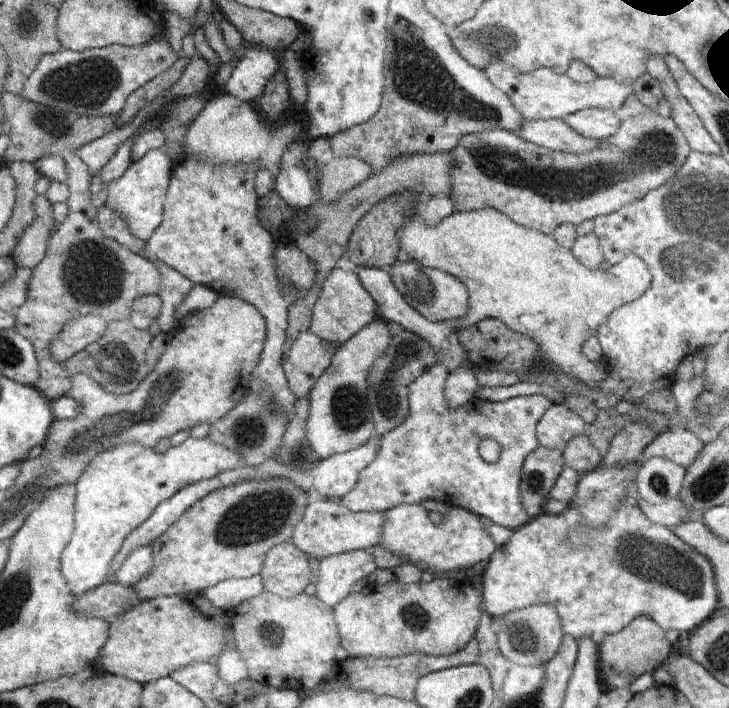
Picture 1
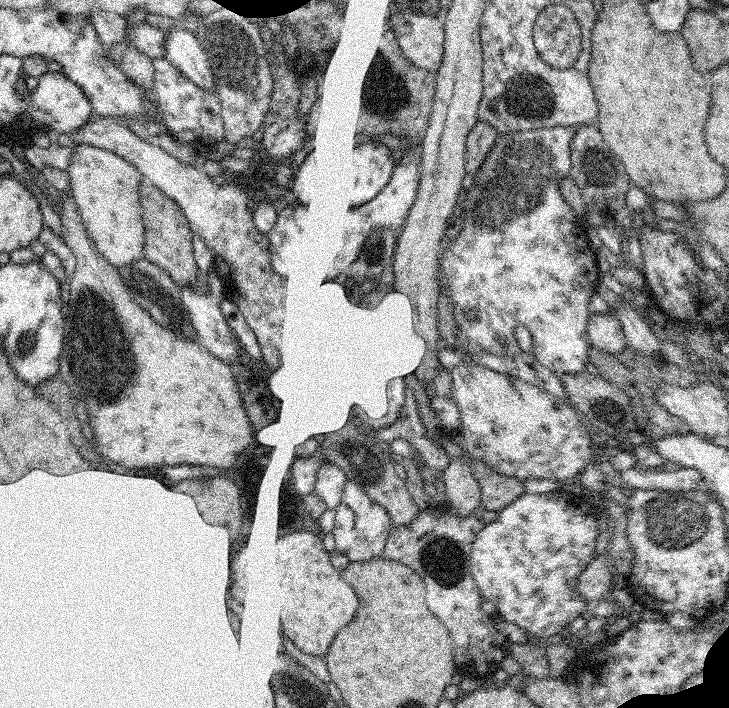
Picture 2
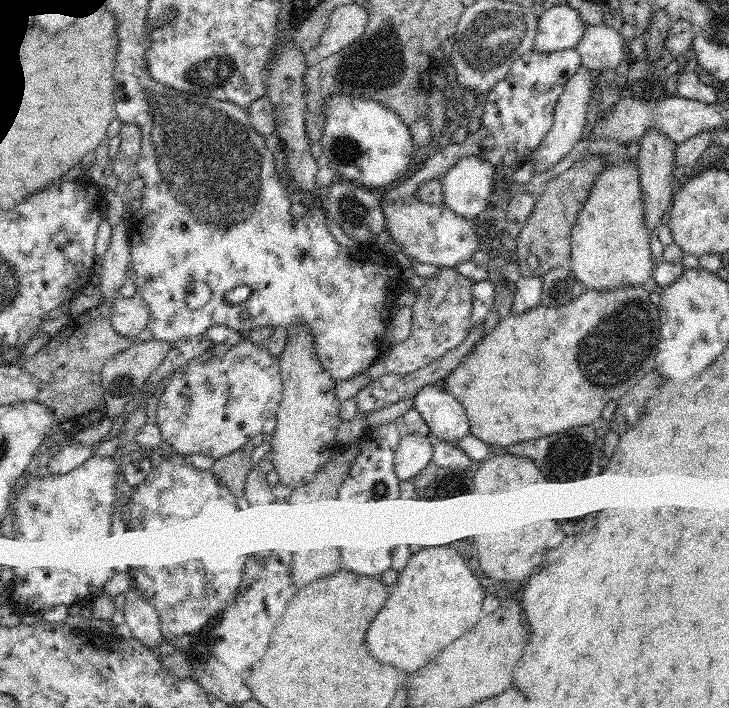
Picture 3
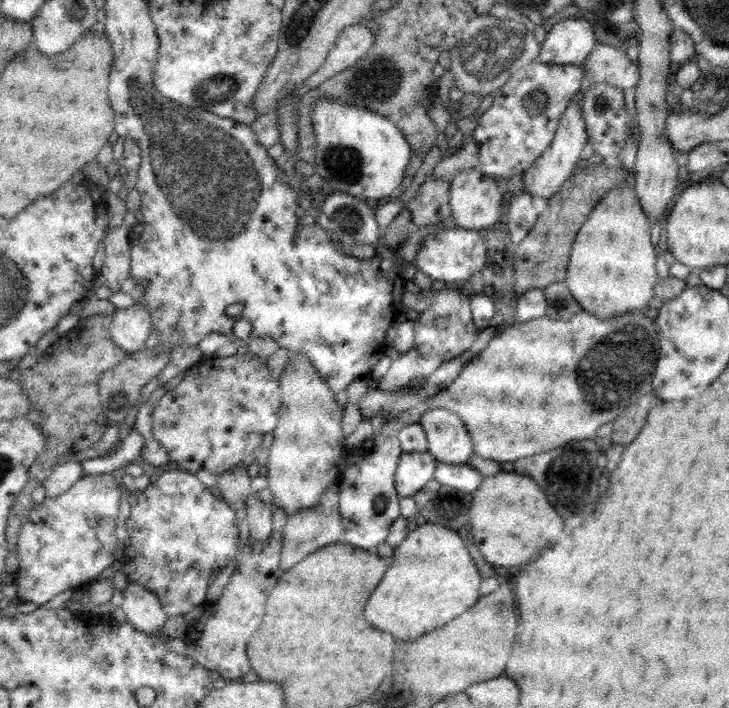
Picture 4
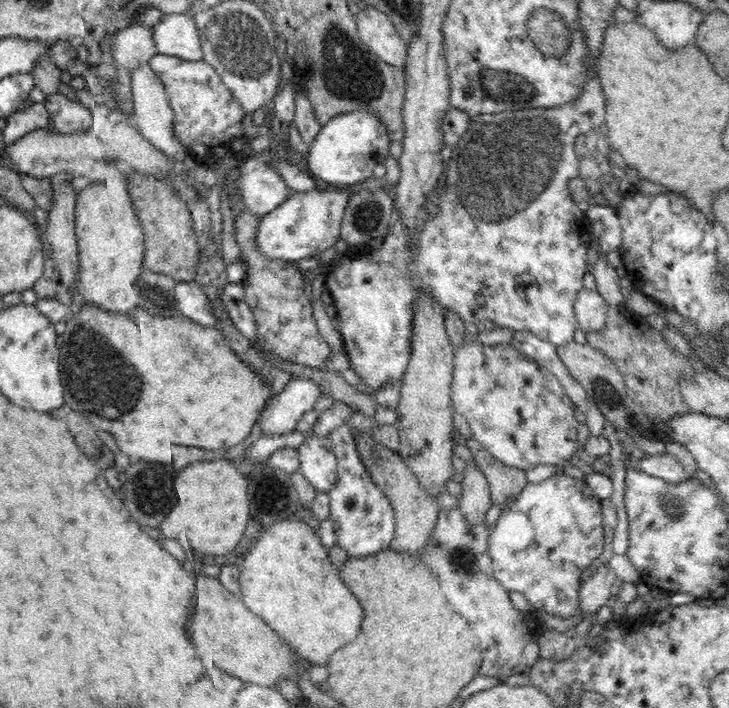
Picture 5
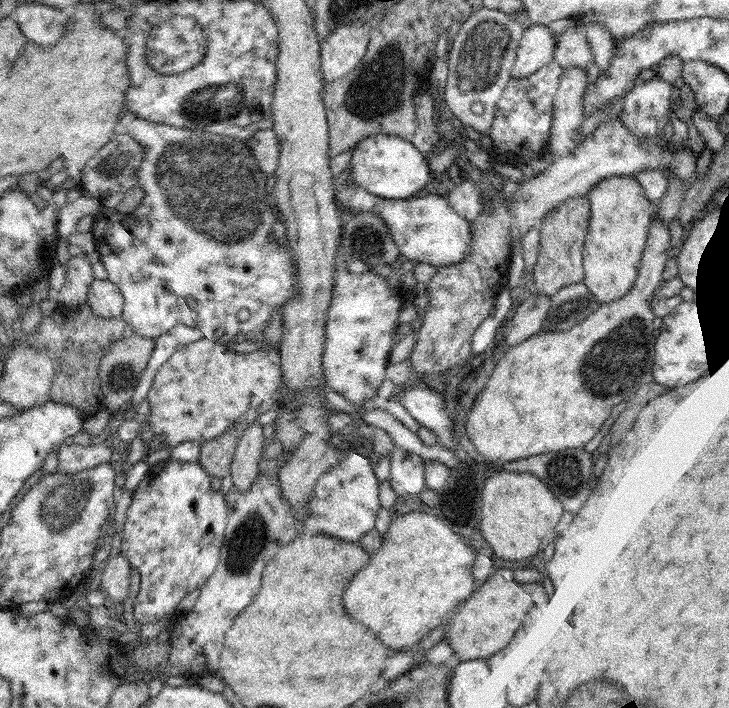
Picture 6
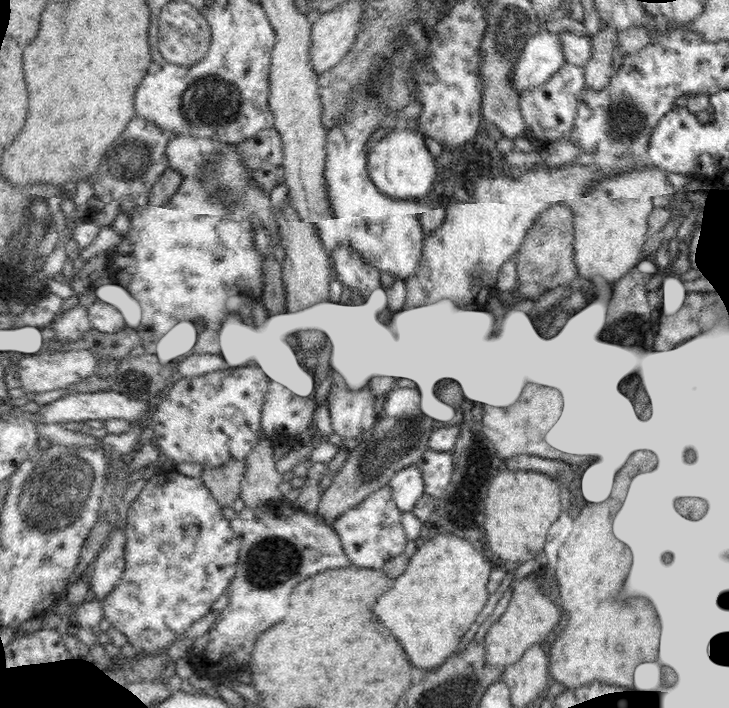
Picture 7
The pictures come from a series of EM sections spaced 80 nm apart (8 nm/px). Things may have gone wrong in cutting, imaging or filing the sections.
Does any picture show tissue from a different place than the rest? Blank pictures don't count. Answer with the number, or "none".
1

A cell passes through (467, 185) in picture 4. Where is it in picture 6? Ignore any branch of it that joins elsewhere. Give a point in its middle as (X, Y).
(465, 199)

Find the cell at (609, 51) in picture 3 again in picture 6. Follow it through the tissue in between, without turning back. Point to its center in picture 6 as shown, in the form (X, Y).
(571, 50)

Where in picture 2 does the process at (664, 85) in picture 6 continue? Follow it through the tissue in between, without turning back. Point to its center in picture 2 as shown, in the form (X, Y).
(61, 105)

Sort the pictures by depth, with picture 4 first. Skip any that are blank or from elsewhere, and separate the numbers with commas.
4, 3, 5, 6, 2, 7

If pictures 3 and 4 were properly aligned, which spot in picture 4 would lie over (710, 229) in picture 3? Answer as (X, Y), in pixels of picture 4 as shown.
(711, 245)

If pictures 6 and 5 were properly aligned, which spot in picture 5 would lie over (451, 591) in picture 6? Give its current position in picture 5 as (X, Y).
(265, 609)

